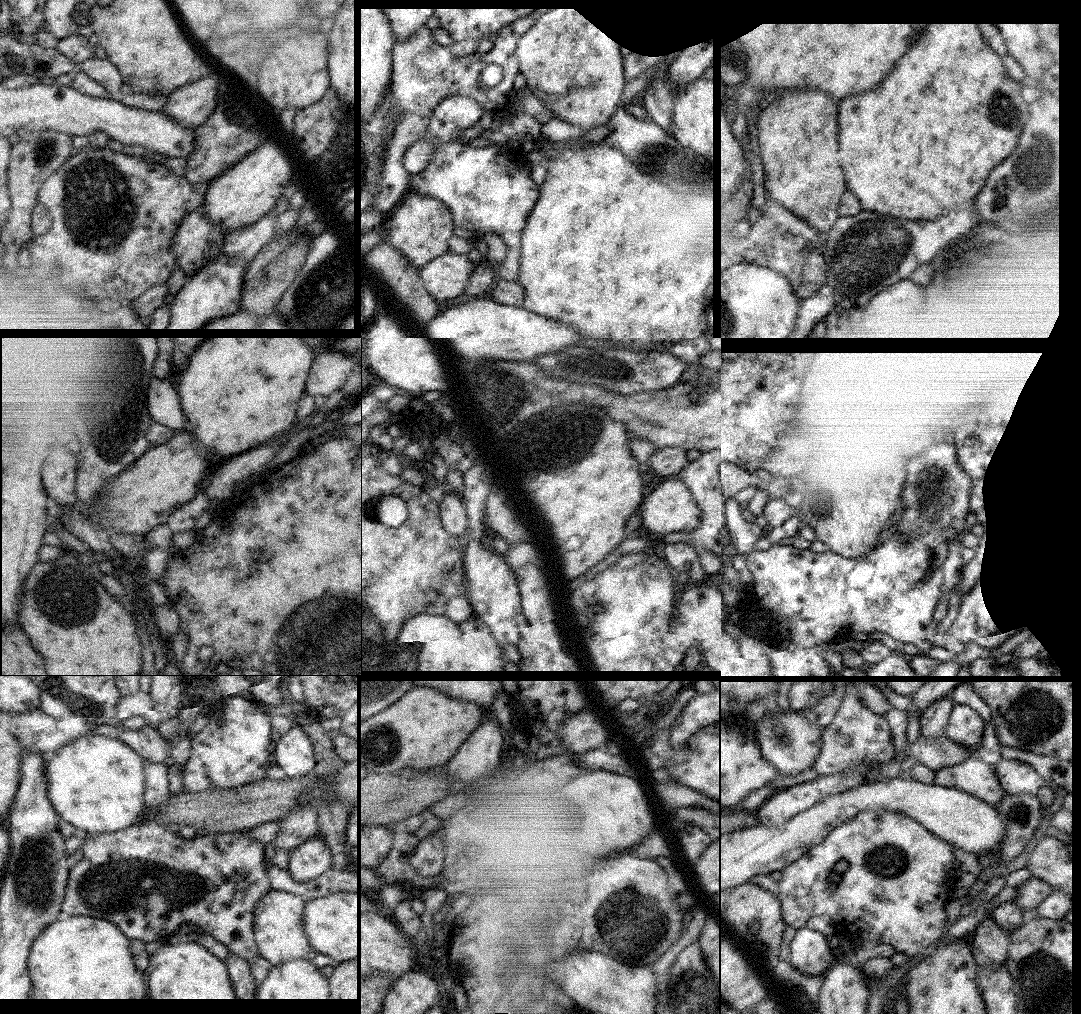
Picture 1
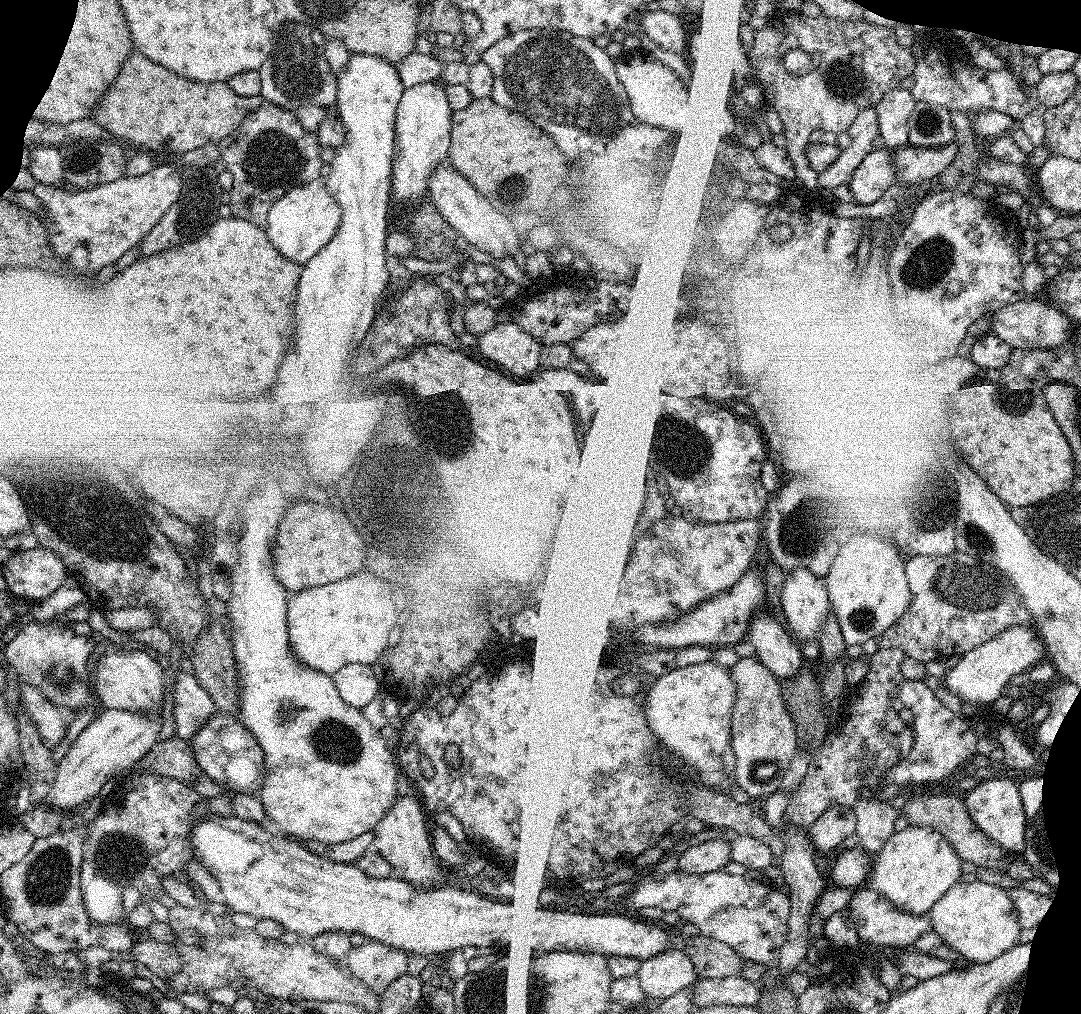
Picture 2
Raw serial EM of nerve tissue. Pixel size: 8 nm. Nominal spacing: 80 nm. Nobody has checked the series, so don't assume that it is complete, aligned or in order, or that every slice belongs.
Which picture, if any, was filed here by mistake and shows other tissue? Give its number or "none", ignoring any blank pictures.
none

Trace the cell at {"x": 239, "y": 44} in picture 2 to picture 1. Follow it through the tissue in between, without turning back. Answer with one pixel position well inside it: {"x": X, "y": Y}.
{"x": 923, "y": 145}

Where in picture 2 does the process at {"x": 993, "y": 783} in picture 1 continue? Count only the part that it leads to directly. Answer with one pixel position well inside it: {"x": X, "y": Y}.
{"x": 876, "y": 175}

